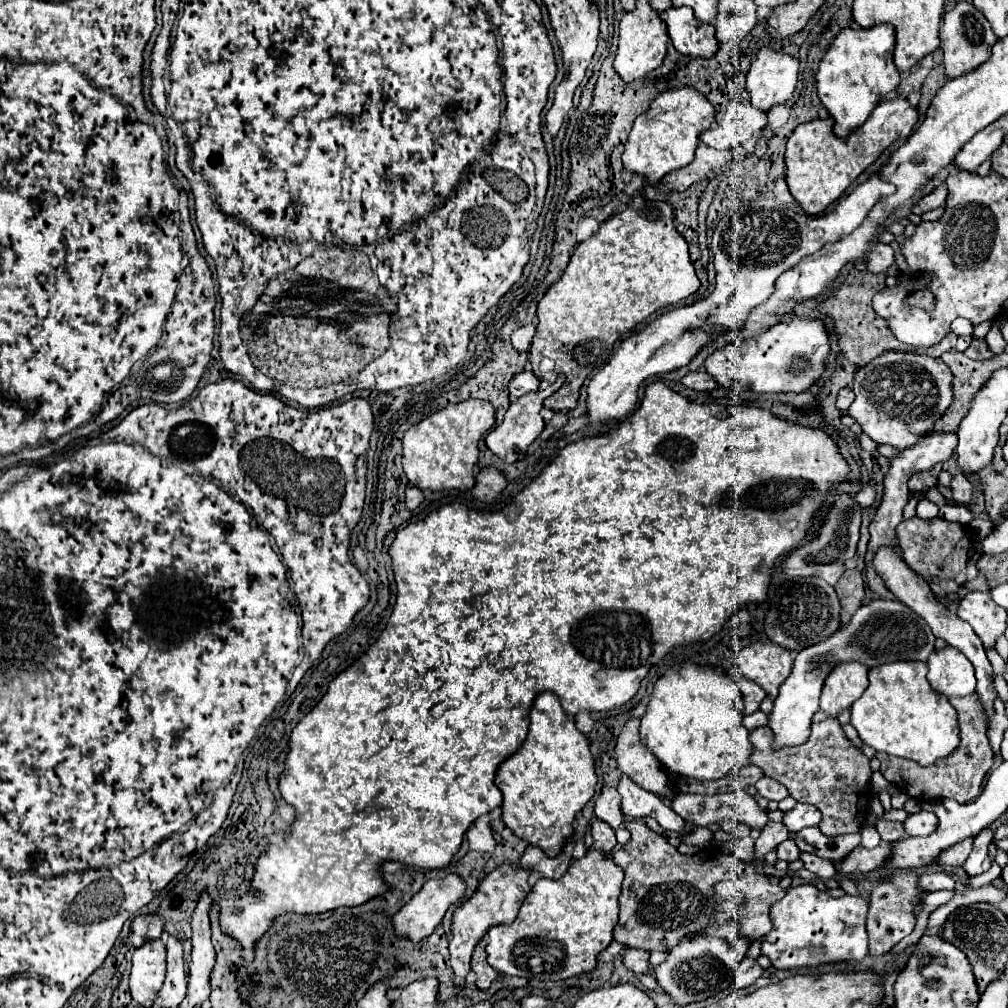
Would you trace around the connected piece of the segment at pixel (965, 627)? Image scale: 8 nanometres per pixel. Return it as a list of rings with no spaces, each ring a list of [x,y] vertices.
[[[880,547],[880,549],[876,551],[876,557],[874,557],[874,567],[876,567],[878,575],[884,579],[886,587],[888,587],[904,605],[908,605],[916,615],[920,615],[920,617],[930,625],[932,633],[934,633],[938,639],[944,639],[950,647],[960,649],[960,651],[968,657],[968,661],[970,661],[970,663],[974,665],[974,669],[976,669],[976,679],[978,679],[976,695],[978,695],[978,699],[980,699],[982,705],[984,705],[986,717],[988,717],[988,719],[994,717],[994,701],[998,699],[998,693],[996,693],[996,689],[994,689],[992,665],[990,665],[990,661],[988,661],[988,657],[986,657],[986,651],[984,651],[984,645],[982,645],[980,637],[976,637],[976,633],[972,631],[972,627],[970,627],[966,621],[962,621],[958,615],[950,613],[944,605],[940,605],[940,603],[936,601],[934,593],[932,593],[930,587],[928,587],[928,583],[926,583],[922,577],[918,577],[912,569],[908,569],[908,565],[904,563],[902,553],[900,553],[898,547],[896,547],[896,549]]]

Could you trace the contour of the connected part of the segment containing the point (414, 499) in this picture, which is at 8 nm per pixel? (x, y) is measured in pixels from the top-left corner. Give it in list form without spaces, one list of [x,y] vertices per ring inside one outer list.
[[[416,487],[406,489],[406,507],[408,509],[416,509],[422,501],[424,501],[424,493],[420,489],[416,489]]]

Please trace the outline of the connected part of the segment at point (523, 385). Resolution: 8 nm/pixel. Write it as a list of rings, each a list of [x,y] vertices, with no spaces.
[[[522,371],[518,373],[512,381],[510,381],[510,401],[514,403],[516,399],[520,399],[522,395],[530,393],[530,391],[536,391],[540,385],[538,377],[532,373],[532,371]]]

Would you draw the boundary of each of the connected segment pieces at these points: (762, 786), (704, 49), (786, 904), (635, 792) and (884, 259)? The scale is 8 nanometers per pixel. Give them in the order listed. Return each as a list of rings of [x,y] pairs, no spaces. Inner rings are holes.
[[[762,777],[756,783],[756,789],[762,797],[766,797],[770,801],[782,801],[788,797],[788,789],[784,789],[784,785],[780,785],[776,779],[770,779],[770,777]]]
[[[670,7],[660,13],[662,21],[668,25],[668,35],[672,45],[682,55],[692,57],[712,57],[718,51],[718,41],[714,37],[714,27],[696,19],[688,7]]]
[[[810,883],[792,885],[784,899],[772,905],[772,931],[762,937],[762,955],[766,955],[776,969],[818,967],[828,963],[858,963],[868,953],[866,933],[868,899],[844,895],[840,899],[818,891]]]
[[[622,775],[620,783],[618,783],[618,793],[622,797],[624,815],[628,815],[632,819],[652,817],[660,823],[662,829],[674,831],[674,833],[680,833],[680,829],[684,829],[684,821],[680,821],[680,817],[676,817],[676,813],[670,805],[666,805],[654,793],[638,787],[630,777]]]
[[[880,241],[872,247],[872,251],[866,257],[868,271],[872,271],[872,273],[886,273],[886,269],[892,263],[894,263],[894,249],[886,243],[880,243]]]

